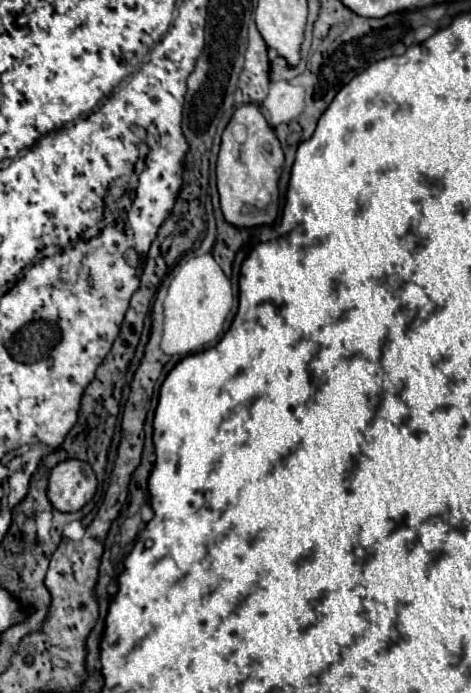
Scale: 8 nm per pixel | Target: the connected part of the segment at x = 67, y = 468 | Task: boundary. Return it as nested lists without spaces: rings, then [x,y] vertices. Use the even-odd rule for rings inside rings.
[[[67,459],[49,471],[47,497],[57,511],[79,511],[95,495],[95,489],[95,473],[85,461]]]

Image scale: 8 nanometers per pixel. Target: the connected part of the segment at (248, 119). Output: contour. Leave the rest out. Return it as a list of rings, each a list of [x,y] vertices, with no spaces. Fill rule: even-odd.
[[[245,103],[235,109],[231,121],[227,123],[221,135],[221,149],[217,157],[217,189],[221,197],[221,209],[225,219],[235,227],[253,227],[253,225],[271,225],[277,217],[279,191],[277,179],[283,167],[281,143],[273,127],[265,121],[257,103]],[[233,125],[243,125],[245,135],[235,137]],[[265,143],[273,149],[265,151]]]

